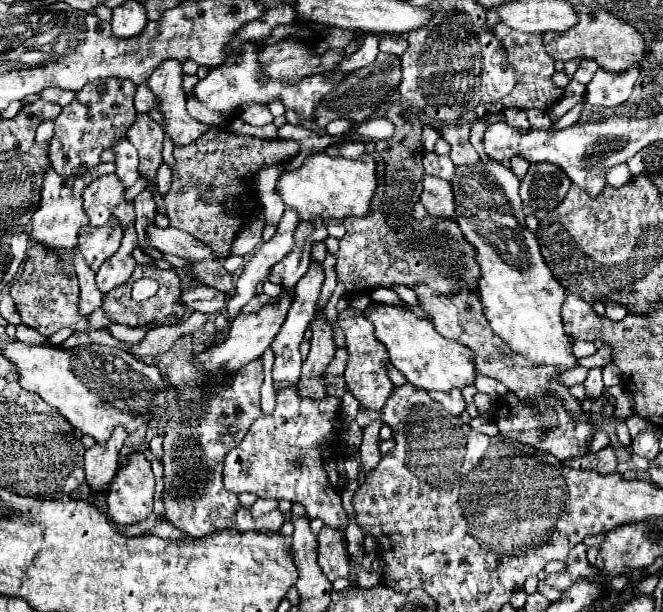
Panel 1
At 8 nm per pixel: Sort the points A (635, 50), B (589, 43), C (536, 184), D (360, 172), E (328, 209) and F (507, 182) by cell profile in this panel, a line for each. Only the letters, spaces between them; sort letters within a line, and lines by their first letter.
A B
C
D E
F

